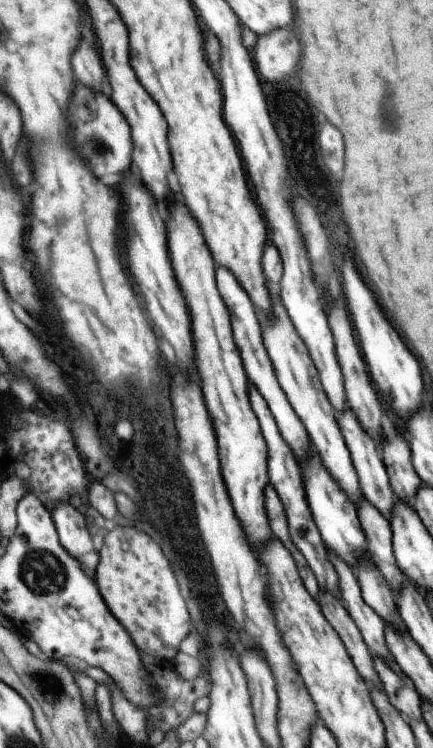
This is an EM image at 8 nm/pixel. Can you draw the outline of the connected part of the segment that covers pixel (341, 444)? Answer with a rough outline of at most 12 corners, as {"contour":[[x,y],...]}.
{"contour":[[279,292],[263,341],[313,450],[353,504],[351,452]]}

